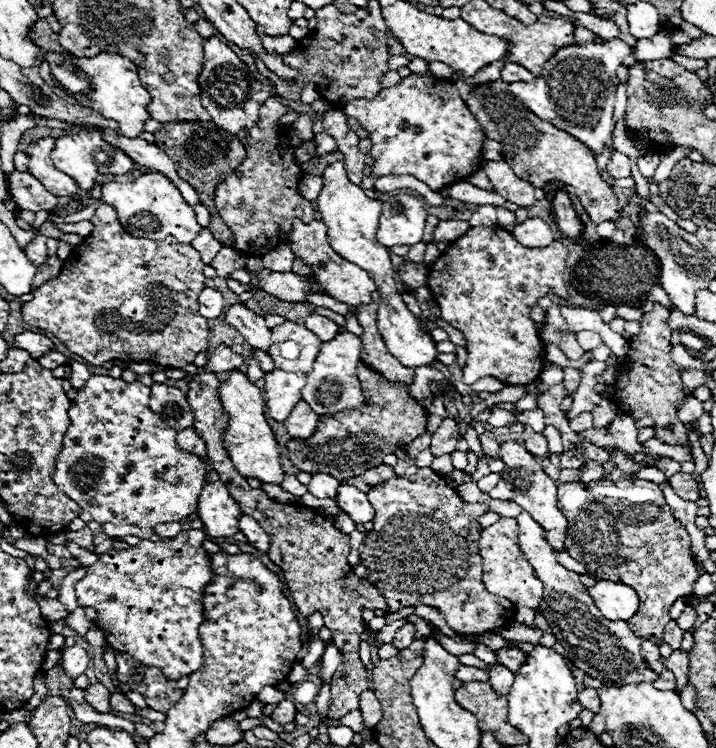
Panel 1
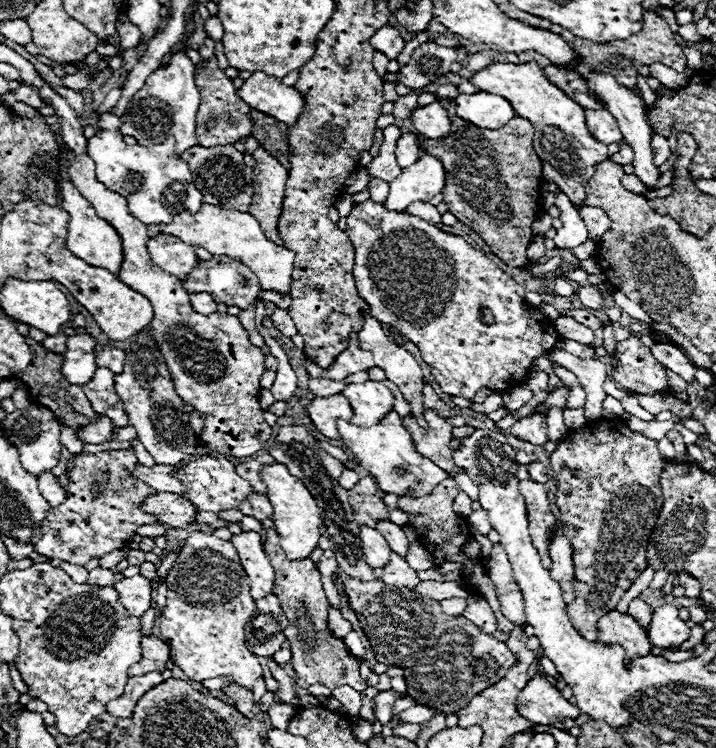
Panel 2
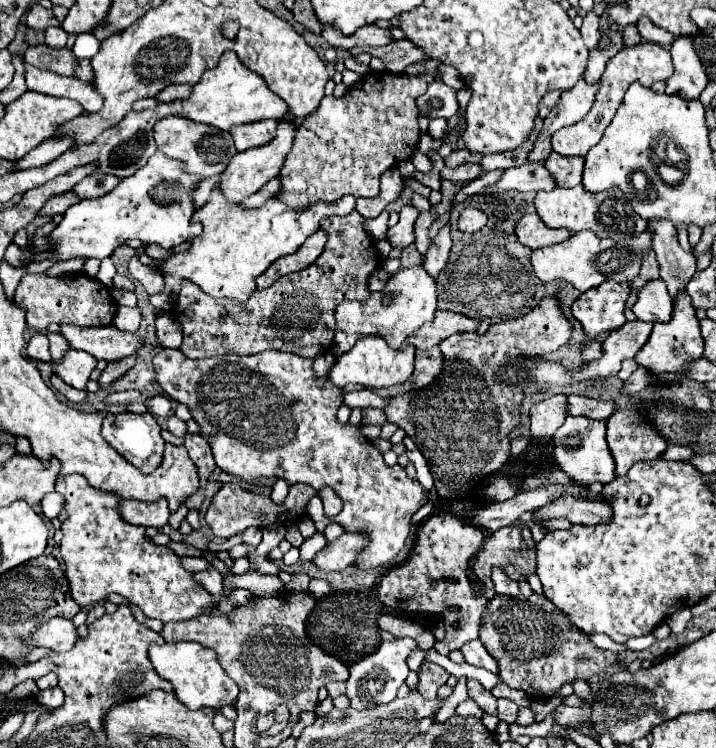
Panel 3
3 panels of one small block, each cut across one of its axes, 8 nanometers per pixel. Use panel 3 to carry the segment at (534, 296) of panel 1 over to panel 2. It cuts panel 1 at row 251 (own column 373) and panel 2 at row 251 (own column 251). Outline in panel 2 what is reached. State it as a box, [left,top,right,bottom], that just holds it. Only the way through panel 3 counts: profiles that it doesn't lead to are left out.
[348,200,560,400]

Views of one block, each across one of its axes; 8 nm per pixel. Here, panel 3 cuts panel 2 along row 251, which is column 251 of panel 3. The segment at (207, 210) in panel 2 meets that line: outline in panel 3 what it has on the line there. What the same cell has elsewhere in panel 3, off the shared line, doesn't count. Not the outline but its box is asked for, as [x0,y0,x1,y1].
[149,184,354,308]

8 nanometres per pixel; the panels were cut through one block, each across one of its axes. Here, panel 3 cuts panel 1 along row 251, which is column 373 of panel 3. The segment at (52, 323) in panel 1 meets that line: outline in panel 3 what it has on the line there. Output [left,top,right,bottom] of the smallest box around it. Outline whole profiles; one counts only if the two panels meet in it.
[278,72,428,208]

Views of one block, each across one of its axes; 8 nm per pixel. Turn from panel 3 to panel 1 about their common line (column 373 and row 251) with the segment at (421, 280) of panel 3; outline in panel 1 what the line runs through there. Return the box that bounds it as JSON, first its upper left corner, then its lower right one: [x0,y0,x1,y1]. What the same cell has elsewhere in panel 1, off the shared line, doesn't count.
[292,220,376,306]

